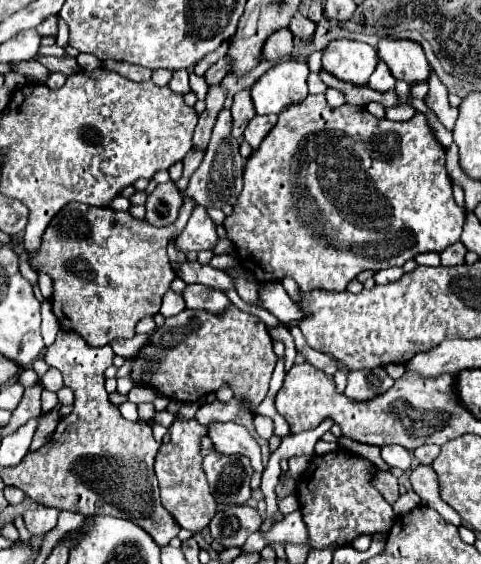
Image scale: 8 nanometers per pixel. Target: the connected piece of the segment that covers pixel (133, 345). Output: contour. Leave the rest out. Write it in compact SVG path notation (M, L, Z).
M144 333L144 335L134 335L132 339L118 339L118 343L110 343L116 355L122 355L128 361L134 361L136 355L150 343L150 335L152 333Z

